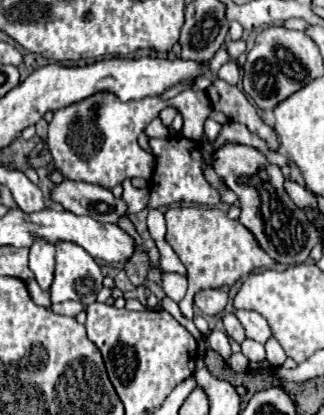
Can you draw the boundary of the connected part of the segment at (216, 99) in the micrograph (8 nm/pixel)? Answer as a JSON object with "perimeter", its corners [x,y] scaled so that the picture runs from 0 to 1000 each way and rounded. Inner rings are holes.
{"perimeter":[[[667,190],[642,214],[642,234],[648,234],[648,248],[654,248],[654,258],[667,267],[685,267],[716,292],[759,301],[778,320],[790,320],[809,340],[827,345],[833,364],[858,364],[864,359],[864,345],[858,345],[846,306],[821,301],[802,287],[802,277],[790,272],[790,258],[778,258],[765,248],[759,229],[741,214]]]}

